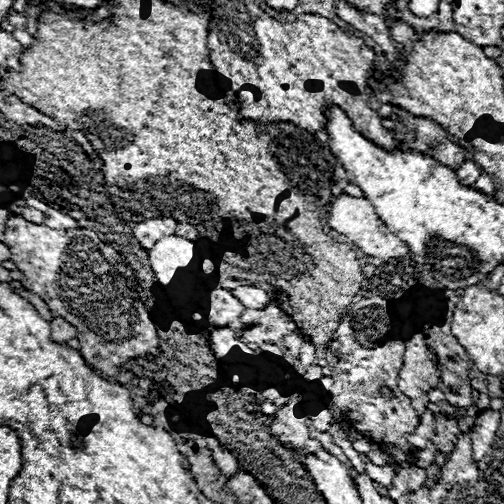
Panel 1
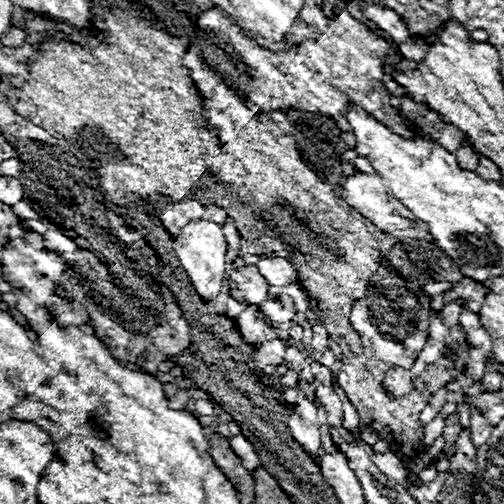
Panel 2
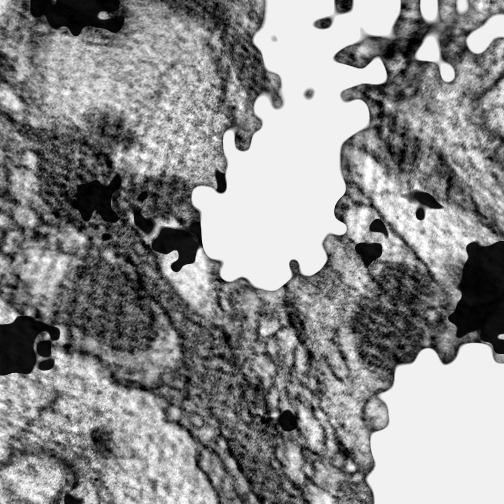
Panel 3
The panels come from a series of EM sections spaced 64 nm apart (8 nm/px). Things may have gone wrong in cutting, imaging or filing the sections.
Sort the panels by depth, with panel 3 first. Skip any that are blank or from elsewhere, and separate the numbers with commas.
3, 2, 1

